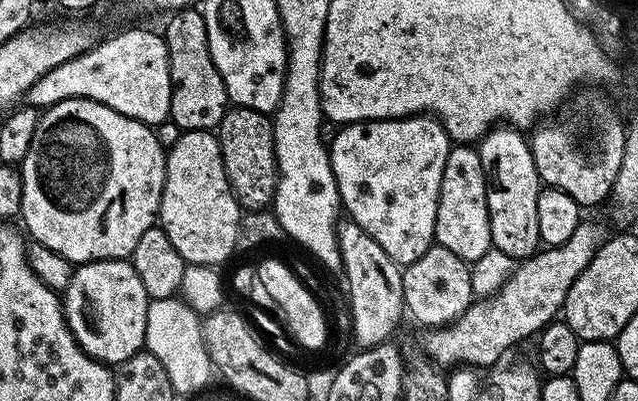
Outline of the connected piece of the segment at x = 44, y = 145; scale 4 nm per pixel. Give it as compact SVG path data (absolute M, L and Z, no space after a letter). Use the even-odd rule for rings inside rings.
M65 99L45 108L20 170L24 185L20 223L26 226L25 234L60 253L71 265L96 259L129 260L140 237L155 226L162 209L166 151L157 140L155 128L91 99Z

